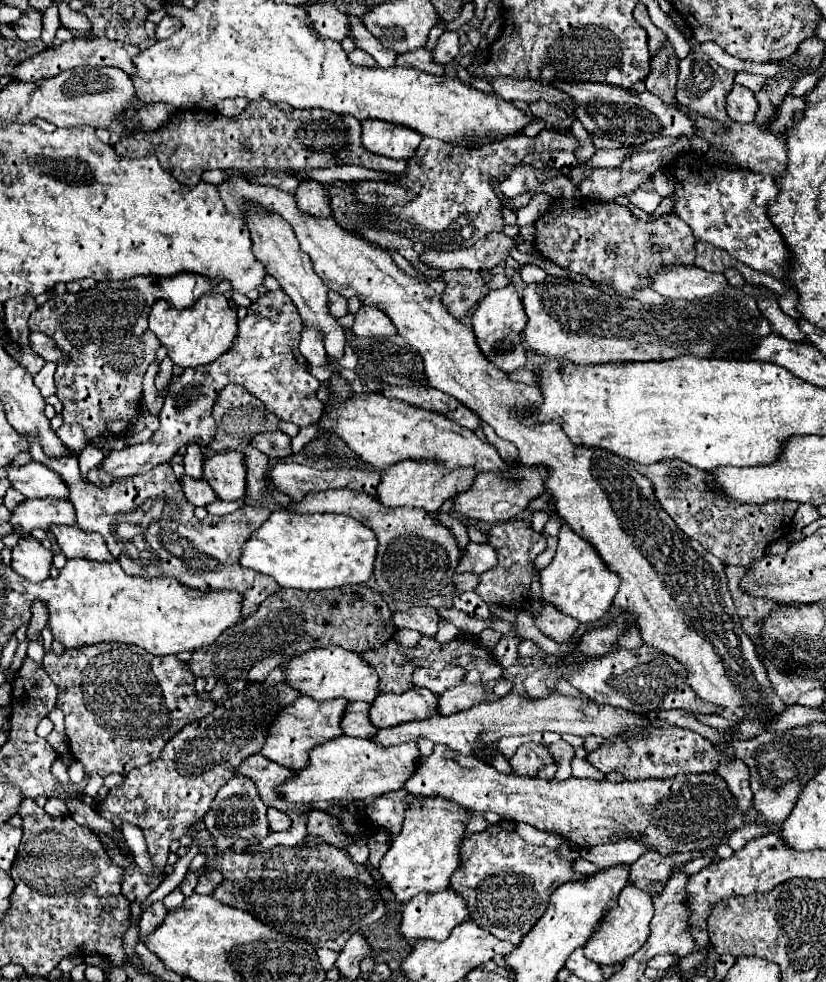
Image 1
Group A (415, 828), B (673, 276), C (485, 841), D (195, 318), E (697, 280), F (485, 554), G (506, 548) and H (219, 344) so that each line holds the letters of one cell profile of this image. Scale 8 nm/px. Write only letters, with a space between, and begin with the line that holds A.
A
B E
C
D H
F
G

